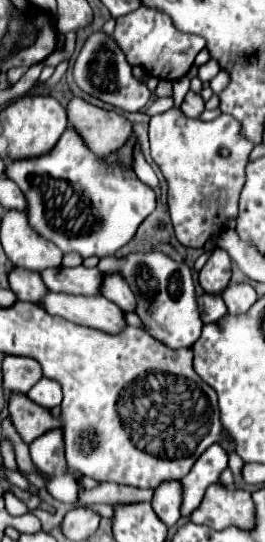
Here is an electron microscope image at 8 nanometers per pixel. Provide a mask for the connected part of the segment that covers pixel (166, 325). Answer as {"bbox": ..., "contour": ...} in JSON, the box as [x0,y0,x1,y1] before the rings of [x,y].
{"bbox":[97,249,203,349],"contour":[[[153,249],[147,253],[131,253],[125,259],[115,259],[111,255],[105,255],[99,259],[97,267],[109,273],[113,271],[123,273],[125,281],[129,283],[137,299],[135,313],[139,315],[143,329],[149,335],[153,335],[153,339],[157,339],[169,349],[181,349],[181,347],[191,347],[201,337],[203,321],[199,317],[195,301],[195,285],[191,279],[191,269],[185,263],[175,263],[167,255]]]}

